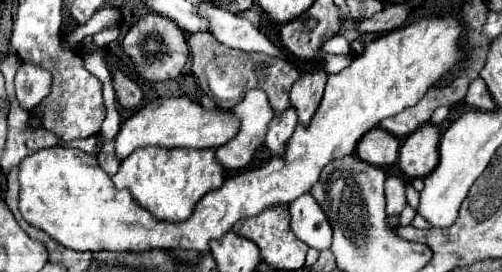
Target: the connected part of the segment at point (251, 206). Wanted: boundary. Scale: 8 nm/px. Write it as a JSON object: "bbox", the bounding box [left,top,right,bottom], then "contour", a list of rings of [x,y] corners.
{"bbox":[19,17,461,253],"contour":[[[441,17],[441,19],[421,19],[411,25],[405,25],[389,35],[379,37],[377,41],[369,43],[357,59],[343,71],[329,75],[327,85],[325,85],[325,95],[321,99],[319,109],[315,111],[313,119],[309,125],[297,125],[293,137],[289,139],[285,153],[283,155],[273,155],[271,161],[257,169],[249,169],[245,173],[233,175],[225,179],[225,183],[207,193],[203,201],[195,207],[195,213],[191,219],[183,221],[181,225],[175,223],[165,223],[157,221],[151,217],[145,209],[139,209],[135,201],[131,199],[127,189],[117,189],[111,181],[111,177],[99,167],[97,157],[83,153],[81,149],[71,149],[71,147],[49,147],[49,149],[39,149],[35,153],[29,153],[21,165],[19,165],[19,211],[23,219],[45,231],[51,239],[59,241],[61,245],[75,249],[75,251],[149,251],[149,249],[197,249],[201,253],[209,251],[209,241],[211,239],[221,239],[237,221],[255,217],[267,207],[273,205],[289,205],[297,197],[305,195],[311,191],[311,187],[319,181],[321,171],[325,169],[327,163],[335,159],[343,159],[349,155],[355,155],[359,139],[375,129],[379,121],[397,115],[405,111],[407,107],[415,105],[419,97],[445,73],[449,71],[455,63],[461,61],[459,53],[459,37],[461,37],[461,23],[453,17]]]}

